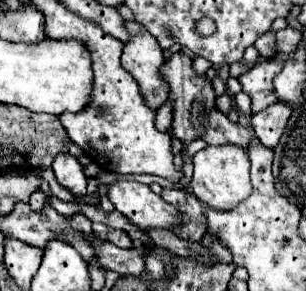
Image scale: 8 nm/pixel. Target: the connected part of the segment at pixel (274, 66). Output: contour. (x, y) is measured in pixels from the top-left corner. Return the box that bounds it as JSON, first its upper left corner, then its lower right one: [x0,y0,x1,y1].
[239,53,287,113]

